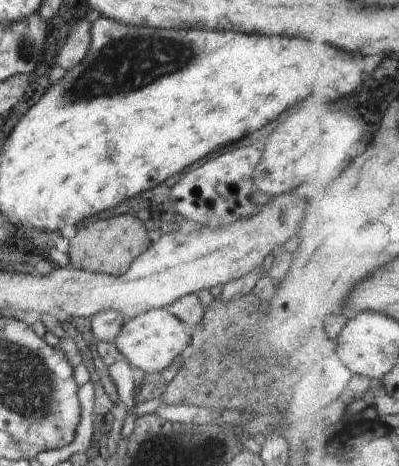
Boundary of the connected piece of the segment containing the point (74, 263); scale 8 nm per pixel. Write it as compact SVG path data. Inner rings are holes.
M118 215L101 220L96 218L95 221L77 227L76 235L69 240L69 265L81 271L120 276L151 243L143 222L134 216Z

